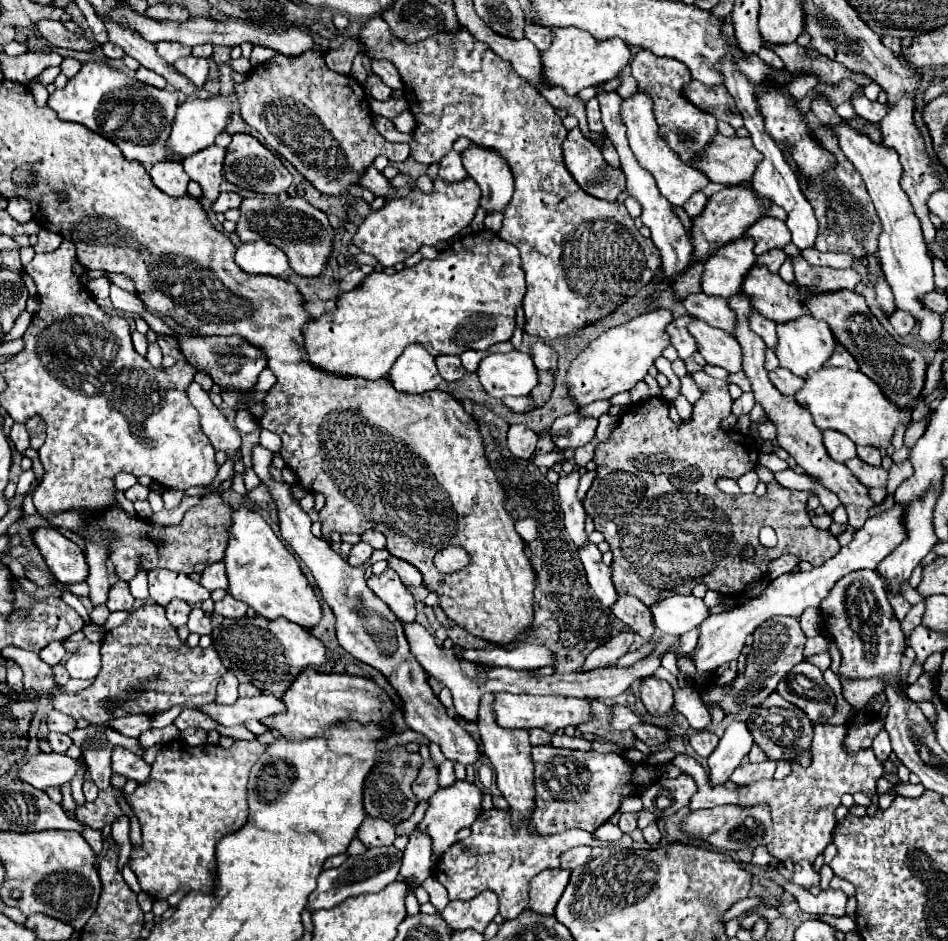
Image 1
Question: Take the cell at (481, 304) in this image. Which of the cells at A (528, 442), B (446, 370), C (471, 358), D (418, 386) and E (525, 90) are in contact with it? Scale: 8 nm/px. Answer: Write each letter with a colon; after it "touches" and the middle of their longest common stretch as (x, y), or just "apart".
A: apart
B: touches (448, 354)
C: touches (471, 348)
D: touches (406, 348)
E: touches (520, 261)

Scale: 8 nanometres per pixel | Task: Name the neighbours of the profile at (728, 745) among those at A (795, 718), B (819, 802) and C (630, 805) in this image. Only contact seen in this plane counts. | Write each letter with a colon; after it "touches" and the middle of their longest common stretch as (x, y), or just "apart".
A: touches (750, 732)
B: touches (713, 783)
C: apart

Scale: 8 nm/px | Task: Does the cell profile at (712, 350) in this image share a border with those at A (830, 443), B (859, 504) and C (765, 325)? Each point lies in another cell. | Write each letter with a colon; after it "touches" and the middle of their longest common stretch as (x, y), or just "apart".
A: apart
B: touches (741, 348)
C: apart

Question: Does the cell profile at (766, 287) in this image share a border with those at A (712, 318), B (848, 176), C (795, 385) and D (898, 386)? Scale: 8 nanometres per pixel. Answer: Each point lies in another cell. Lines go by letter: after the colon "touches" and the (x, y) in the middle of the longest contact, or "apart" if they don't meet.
A: apart
B: apart
C: apart
D: touches (806, 306)

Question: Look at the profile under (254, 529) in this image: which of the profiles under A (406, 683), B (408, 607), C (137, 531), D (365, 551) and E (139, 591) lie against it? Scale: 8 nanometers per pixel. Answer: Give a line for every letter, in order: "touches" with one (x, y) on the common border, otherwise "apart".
A: touches (290, 550)
B: apart
C: touches (227, 533)
D: apart
E: apart

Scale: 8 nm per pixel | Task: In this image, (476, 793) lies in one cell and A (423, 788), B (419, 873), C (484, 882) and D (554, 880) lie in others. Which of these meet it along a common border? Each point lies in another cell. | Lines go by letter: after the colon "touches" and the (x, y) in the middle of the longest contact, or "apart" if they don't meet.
A: touches (433, 793)
B: touches (428, 835)
C: touches (475, 819)
D: apart

